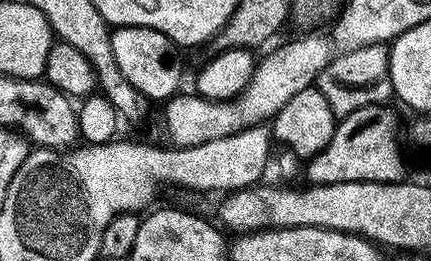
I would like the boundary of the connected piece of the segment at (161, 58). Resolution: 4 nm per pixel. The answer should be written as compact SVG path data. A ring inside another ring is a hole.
M119 25L111 32L112 55L116 55L116 67L124 71L124 79L136 87L151 102L165 103L179 92L182 85L182 57L179 46L168 35L148 27Z

